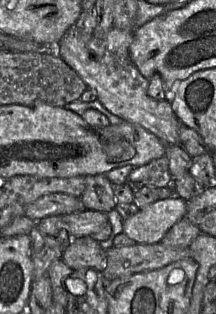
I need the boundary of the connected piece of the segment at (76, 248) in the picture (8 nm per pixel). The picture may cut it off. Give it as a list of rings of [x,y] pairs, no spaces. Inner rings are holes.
[[[91,235],[73,238],[62,255],[72,270],[93,268],[102,273],[106,266],[106,251]]]

